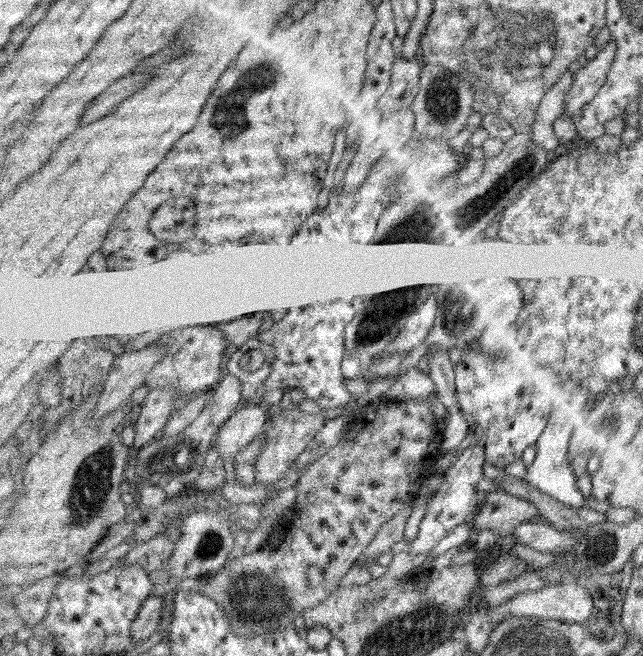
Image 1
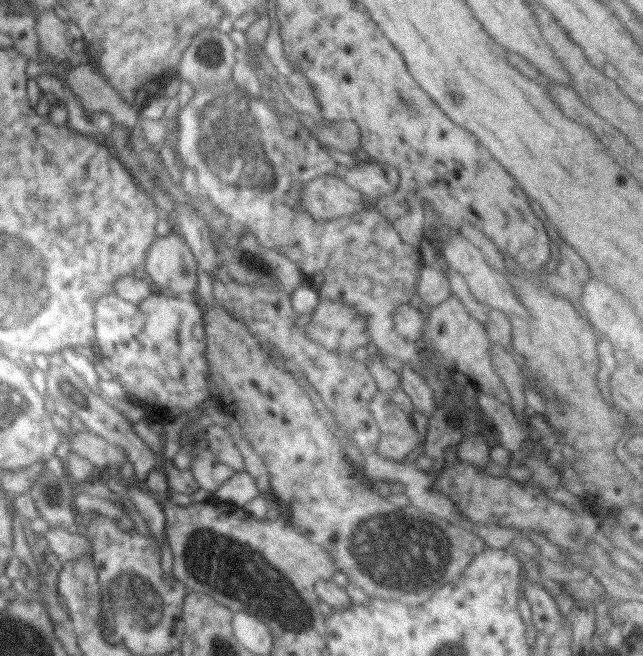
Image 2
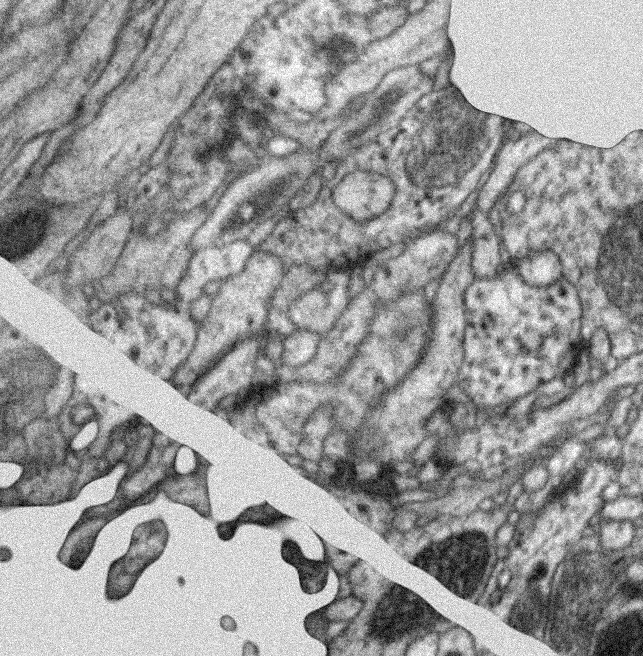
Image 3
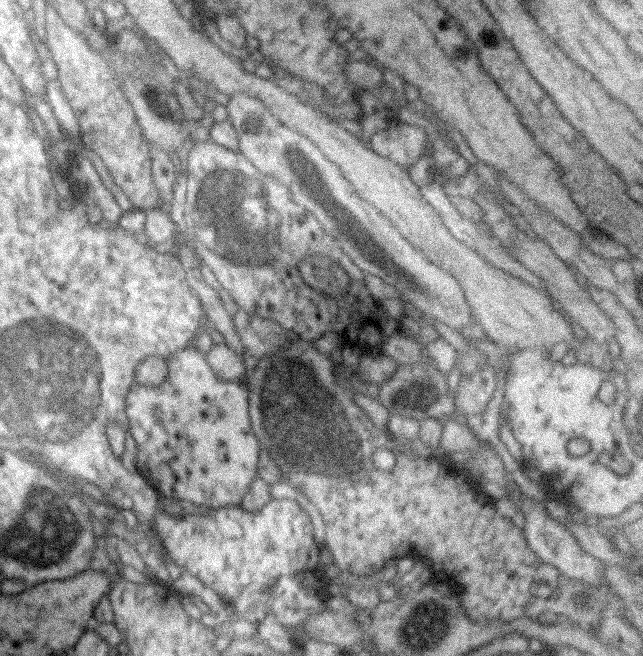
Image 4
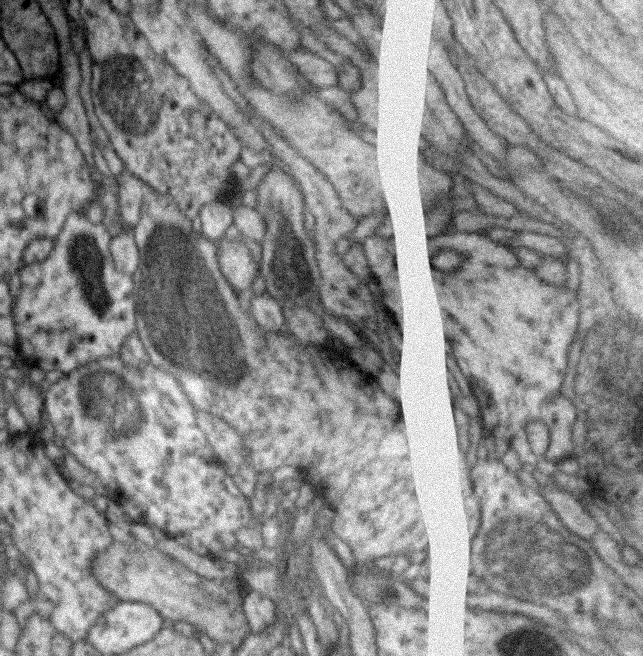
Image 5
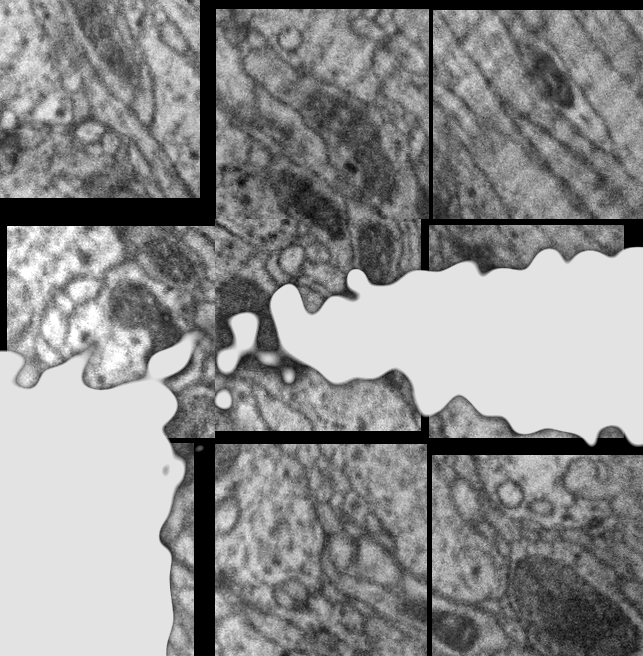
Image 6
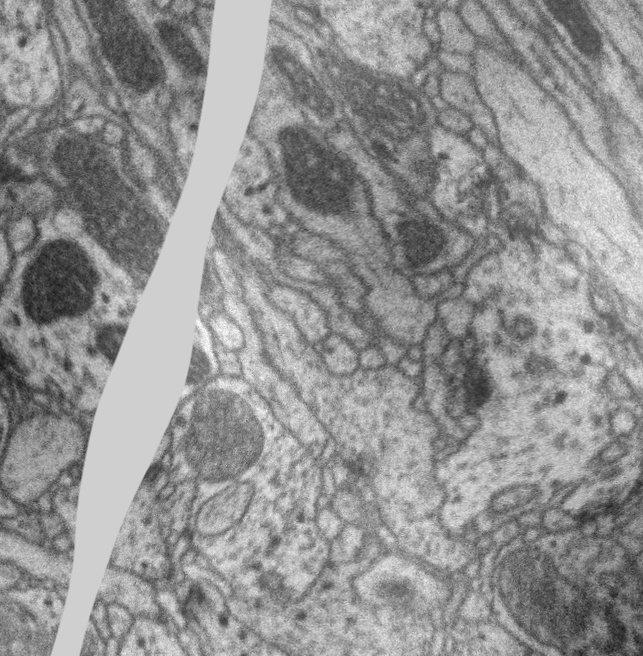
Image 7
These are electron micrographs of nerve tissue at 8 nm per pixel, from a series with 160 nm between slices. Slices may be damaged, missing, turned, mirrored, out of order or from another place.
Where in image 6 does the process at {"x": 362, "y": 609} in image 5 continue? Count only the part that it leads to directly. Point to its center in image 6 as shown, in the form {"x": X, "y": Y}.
{"x": 375, "y": 563}

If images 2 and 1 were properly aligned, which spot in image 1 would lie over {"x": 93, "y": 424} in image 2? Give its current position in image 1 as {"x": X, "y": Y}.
{"x": 552, "y": 480}

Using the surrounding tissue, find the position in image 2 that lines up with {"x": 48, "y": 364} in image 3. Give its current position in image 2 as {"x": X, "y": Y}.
{"x": 635, "y": 367}

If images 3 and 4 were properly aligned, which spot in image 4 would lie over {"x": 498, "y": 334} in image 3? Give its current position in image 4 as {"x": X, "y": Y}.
{"x": 213, "y": 442}

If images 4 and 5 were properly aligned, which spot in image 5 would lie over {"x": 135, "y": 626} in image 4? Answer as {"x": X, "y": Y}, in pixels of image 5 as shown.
{"x": 2, "y": 498}

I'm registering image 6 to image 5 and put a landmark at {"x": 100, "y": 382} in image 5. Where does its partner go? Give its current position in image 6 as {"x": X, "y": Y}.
{"x": 179, "y": 423}

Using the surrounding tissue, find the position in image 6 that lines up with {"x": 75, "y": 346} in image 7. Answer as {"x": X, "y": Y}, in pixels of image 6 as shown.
{"x": 115, "y": 370}

